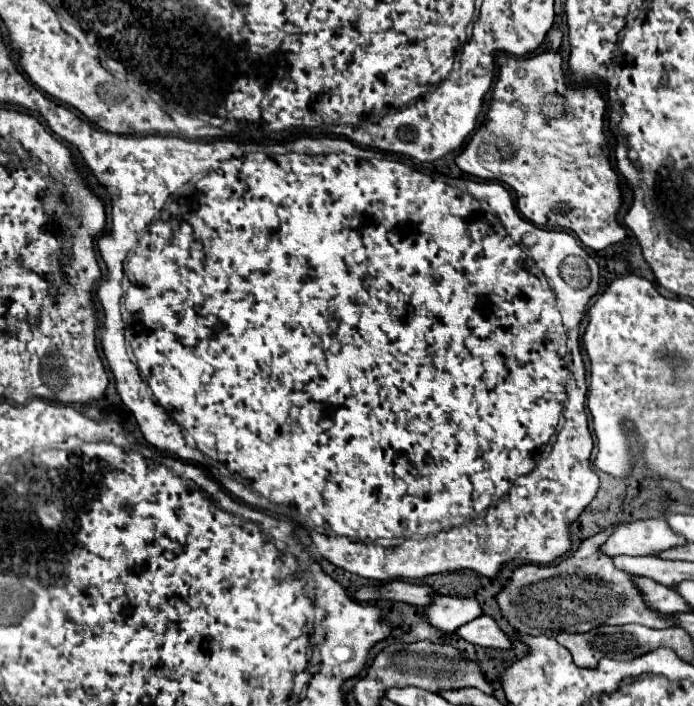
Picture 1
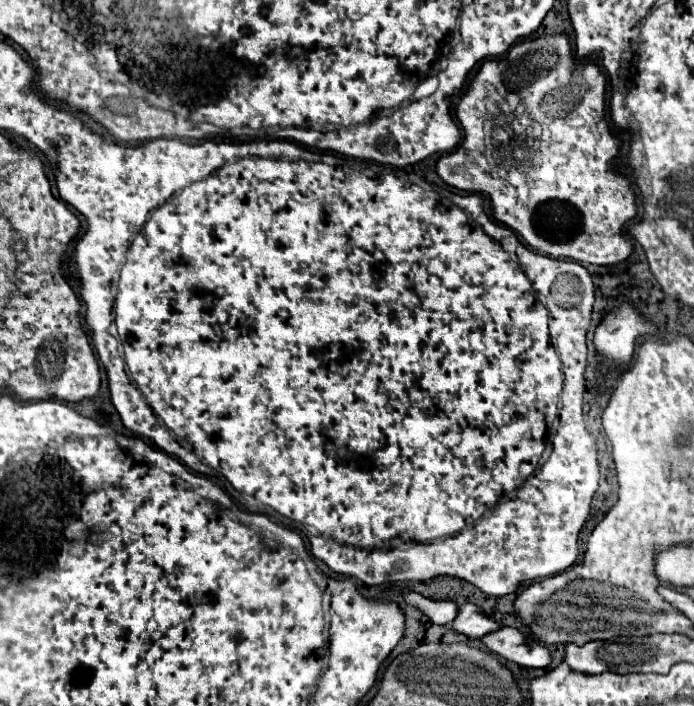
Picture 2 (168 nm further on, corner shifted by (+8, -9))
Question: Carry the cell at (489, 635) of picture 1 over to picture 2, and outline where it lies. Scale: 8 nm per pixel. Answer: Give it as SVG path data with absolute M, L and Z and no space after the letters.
M500 628L484 634L480 640L488 648L488 652L516 662L518 666L546 668L550 664L550 652L542 644L528 640L526 634L516 628Z

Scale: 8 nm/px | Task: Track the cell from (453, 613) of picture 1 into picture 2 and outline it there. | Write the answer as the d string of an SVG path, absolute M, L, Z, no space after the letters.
M460 604L456 618L448 624L454 632L464 634L468 638L482 638L488 632L494 632L502 628L498 622L494 622L490 616L486 616L478 606L474 604Z

